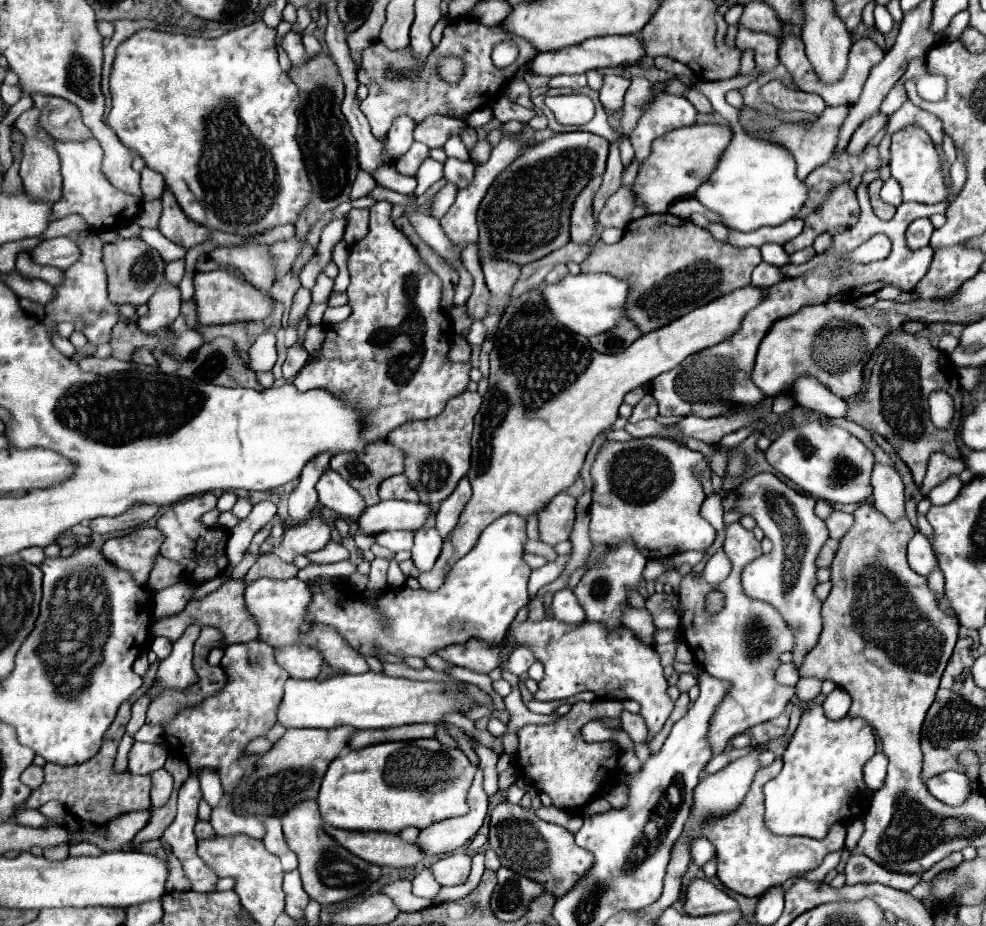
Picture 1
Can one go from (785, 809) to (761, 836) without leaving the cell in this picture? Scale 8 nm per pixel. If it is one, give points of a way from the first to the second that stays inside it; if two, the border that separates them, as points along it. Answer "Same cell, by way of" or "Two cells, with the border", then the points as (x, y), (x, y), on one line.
Two cells, with the border (763, 793), (765, 794), (763, 821), (768, 830), (771, 830), (778, 836), (799, 836)

